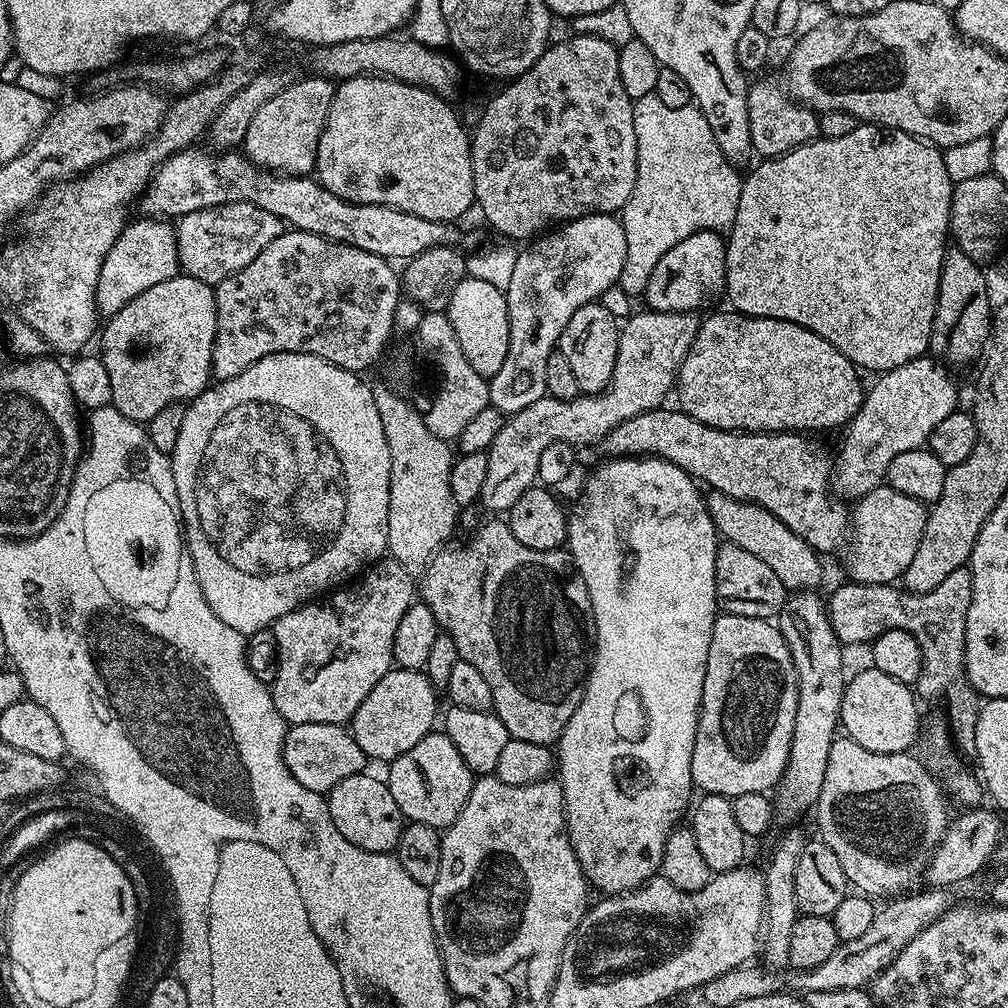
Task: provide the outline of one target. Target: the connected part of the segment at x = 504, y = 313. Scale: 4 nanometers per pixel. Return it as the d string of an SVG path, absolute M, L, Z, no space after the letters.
M468 276L460 280L452 292L446 315L450 326L454 326L454 334L458 334L466 362L470 362L480 376L496 376L514 344L514 320L508 314L507 295L498 286L490 286L490 282L478 282L478 278Z

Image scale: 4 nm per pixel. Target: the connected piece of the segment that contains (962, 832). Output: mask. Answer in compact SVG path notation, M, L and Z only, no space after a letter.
M976 806L965 816L960 816L951 821L944 836L940 839L940 845L932 856L932 862L928 866L926 880L933 889L951 889L960 886L964 880L972 880L983 870L996 854L996 848L1000 845L1002 829L1000 829L1001 817L995 811L987 812L984 806Z

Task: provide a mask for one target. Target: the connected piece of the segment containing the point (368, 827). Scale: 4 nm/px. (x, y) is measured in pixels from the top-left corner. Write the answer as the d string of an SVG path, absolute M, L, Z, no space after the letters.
M363 771L350 778L342 778L338 786L326 793L330 818L334 818L334 826L338 826L338 834L342 834L346 842L362 850L392 854L396 851L406 821L387 783L381 777L379 780L376 776L368 775L367 771Z

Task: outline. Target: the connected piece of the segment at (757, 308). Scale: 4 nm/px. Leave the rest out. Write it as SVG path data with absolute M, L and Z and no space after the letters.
M857 123L851 134L843 138L825 140L817 138L808 144L790 150L785 156L774 156L759 161L760 165L742 180L742 194L738 198L738 214L726 236L726 300L735 311L744 316L778 318L794 322L830 342L857 369L865 373L889 372L906 362L917 360L929 351L928 343L934 322L936 295L940 285L940 271L944 261L946 245L950 240L950 202L952 201L952 179L946 174L944 153L936 145L920 140L895 128L881 128L878 124Z

